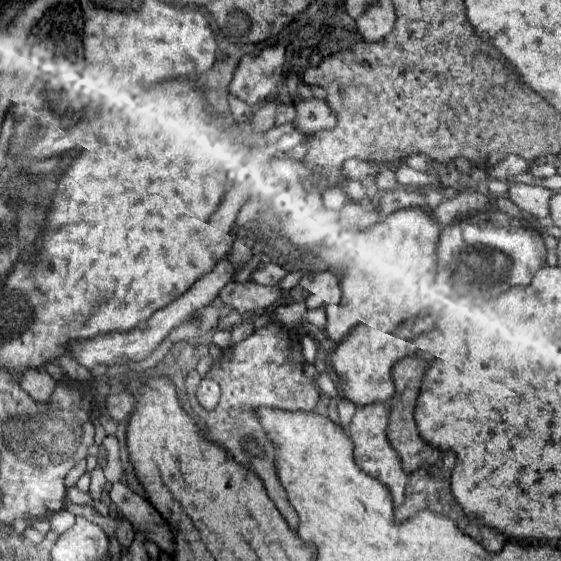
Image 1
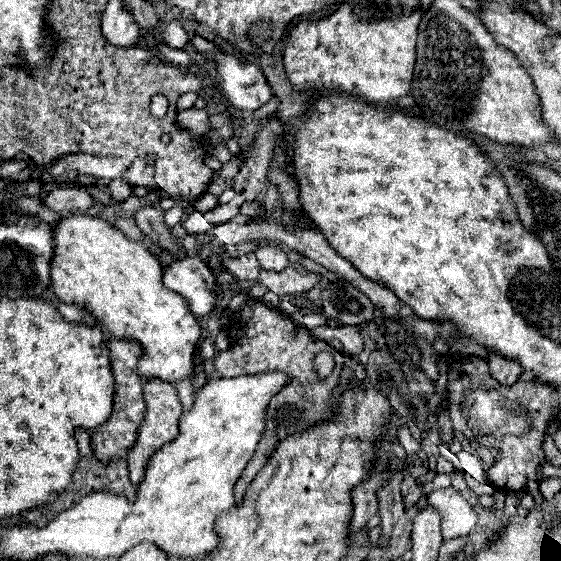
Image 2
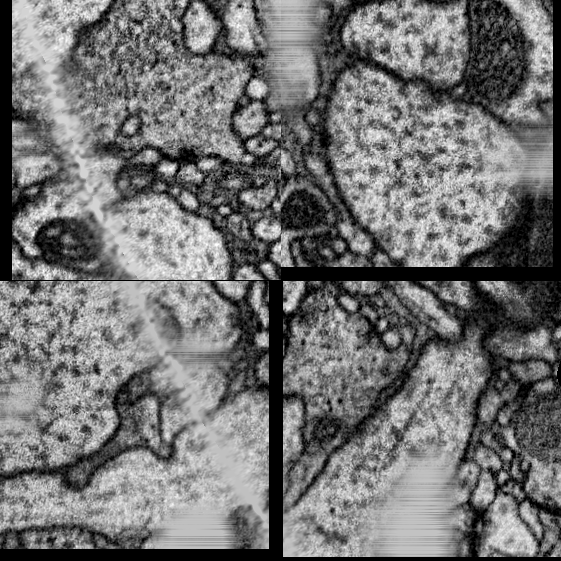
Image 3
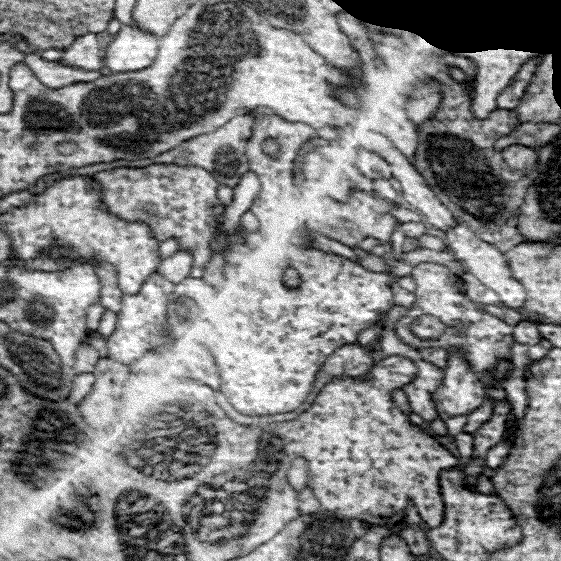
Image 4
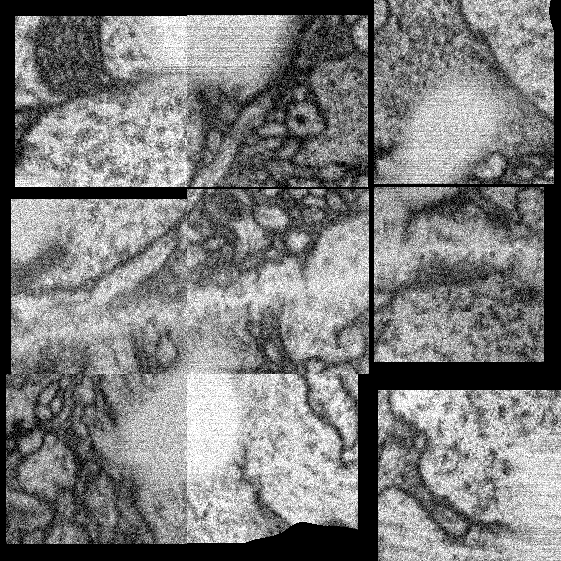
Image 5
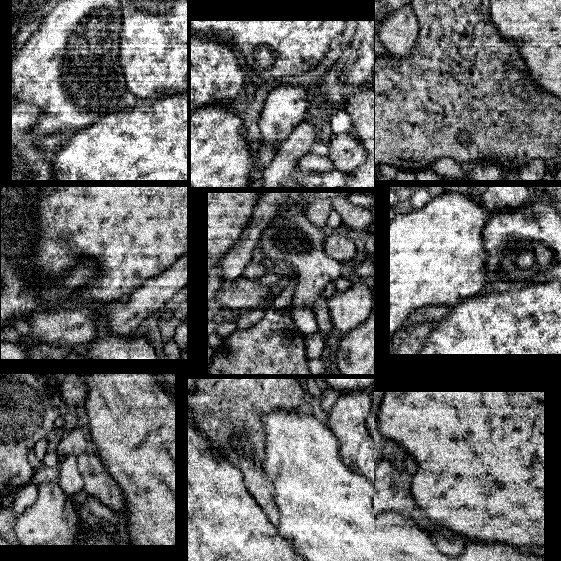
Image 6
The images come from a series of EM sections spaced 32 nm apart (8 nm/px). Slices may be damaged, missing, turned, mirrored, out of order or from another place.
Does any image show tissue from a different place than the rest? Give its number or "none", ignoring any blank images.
4

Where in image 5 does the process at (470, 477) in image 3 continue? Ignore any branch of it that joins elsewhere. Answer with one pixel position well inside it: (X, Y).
(105, 439)

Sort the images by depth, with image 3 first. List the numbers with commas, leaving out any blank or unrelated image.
3, 6, 5, 1, 2

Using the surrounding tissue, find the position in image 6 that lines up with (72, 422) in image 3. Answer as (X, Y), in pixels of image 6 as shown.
(459, 489)

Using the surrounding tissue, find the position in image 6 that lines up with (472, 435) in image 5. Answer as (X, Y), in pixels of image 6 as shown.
(462, 454)

